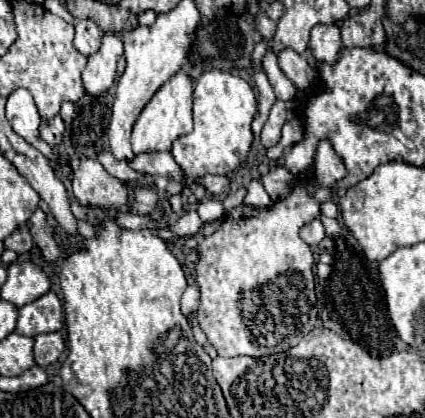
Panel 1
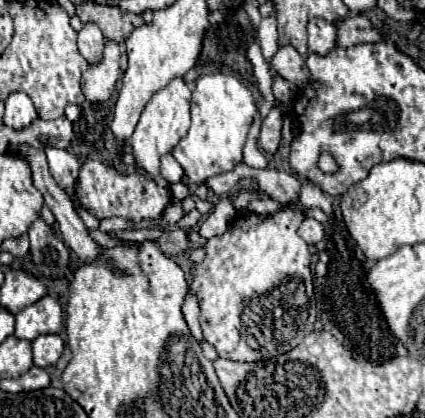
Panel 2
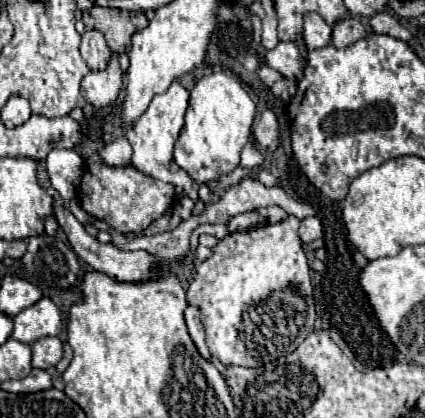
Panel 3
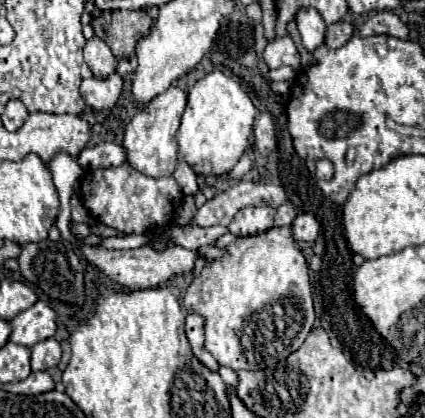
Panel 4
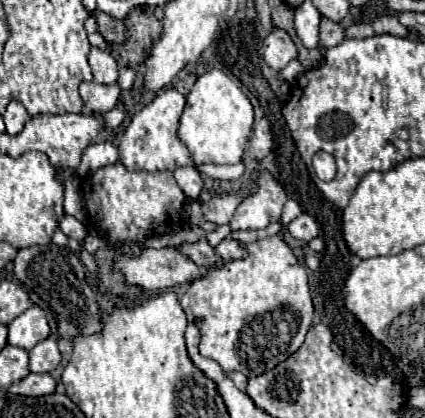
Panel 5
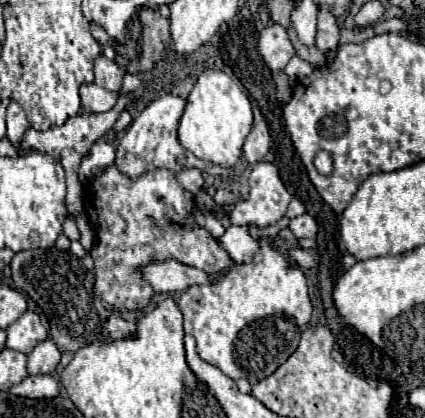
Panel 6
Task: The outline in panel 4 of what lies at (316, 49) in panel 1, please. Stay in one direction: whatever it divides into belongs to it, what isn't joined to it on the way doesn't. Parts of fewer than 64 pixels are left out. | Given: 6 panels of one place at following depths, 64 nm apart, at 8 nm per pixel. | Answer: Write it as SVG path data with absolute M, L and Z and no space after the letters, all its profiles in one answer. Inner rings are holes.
M312 6L300 8L296 14L296 24L298 24L298 32L302 36L302 46L308 48L308 52L314 52L318 46L324 44L326 24L316 8L312 8Z

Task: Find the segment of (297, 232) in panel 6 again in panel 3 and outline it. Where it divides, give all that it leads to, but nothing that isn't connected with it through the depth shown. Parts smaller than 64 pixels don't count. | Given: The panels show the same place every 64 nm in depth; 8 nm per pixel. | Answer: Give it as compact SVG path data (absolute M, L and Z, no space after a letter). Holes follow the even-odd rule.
M308 216L300 220L300 228L298 228L298 236L302 242L312 242L316 238L322 238L322 224L316 216Z

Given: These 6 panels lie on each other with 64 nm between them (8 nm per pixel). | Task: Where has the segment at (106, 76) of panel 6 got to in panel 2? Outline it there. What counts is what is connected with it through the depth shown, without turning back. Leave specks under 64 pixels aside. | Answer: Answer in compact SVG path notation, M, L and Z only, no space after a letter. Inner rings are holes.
M88 22L82 26L82 30L78 34L78 50L90 64L100 62L102 52L104 52L104 44L106 44L106 38L96 24Z

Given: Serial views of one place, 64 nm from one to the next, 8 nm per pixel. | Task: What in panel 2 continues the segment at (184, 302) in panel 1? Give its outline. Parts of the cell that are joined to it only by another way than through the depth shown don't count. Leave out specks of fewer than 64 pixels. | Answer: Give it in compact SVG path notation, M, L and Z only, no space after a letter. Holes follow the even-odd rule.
M192 294L186 296L186 302L184 302L182 312L184 312L184 318L186 318L186 322L188 322L188 328L190 328L192 336L194 336L198 342L202 342L204 336L202 336L202 328L200 328L200 322L198 322L198 318L200 318L200 308L198 308L198 304L196 304L196 296L192 296Z

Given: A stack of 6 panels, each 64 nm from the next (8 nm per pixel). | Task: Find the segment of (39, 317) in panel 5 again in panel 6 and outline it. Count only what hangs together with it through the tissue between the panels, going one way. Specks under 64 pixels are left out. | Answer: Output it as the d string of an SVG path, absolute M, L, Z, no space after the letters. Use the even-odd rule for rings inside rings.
M26 312L16 320L16 324L10 324L6 328L6 348L30 354L36 344L44 342L48 338L48 330L42 326L38 314Z

